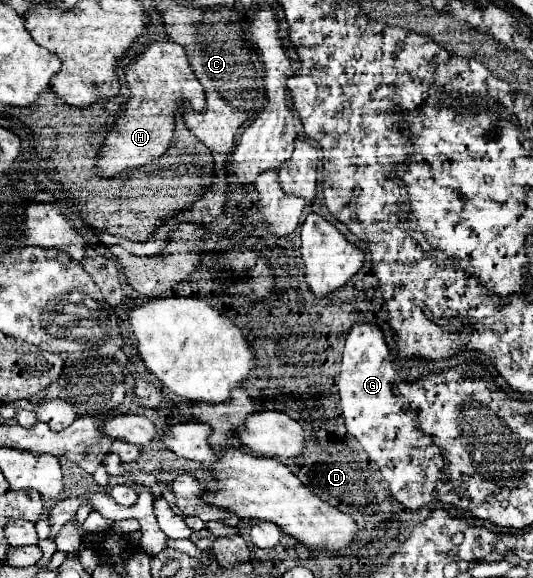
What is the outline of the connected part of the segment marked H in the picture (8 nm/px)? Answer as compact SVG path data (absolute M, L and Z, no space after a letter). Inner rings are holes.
M152 42L138 60L126 68L126 82L130 86L130 98L100 152L96 164L100 176L118 176L160 158L172 144L176 110L184 108L186 102L190 102L196 112L206 110L204 88L190 68L186 50L176 42Z

